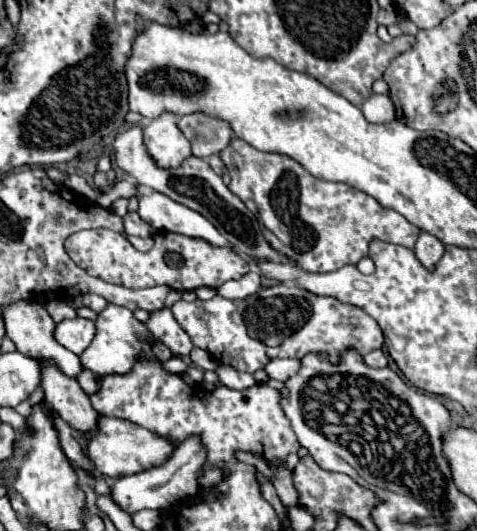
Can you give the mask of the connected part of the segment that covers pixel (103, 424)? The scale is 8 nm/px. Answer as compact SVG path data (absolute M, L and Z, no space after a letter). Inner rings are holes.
M99 416L93 430L83 432L83 438L87 440L87 458L91 460L91 466L95 466L97 472L109 478L119 478L125 474L135 474L153 466L161 466L167 462L167 458L173 452L173 442L159 438L151 434L149 430L143 430L141 426L135 426L133 422L111 418L111 416Z

